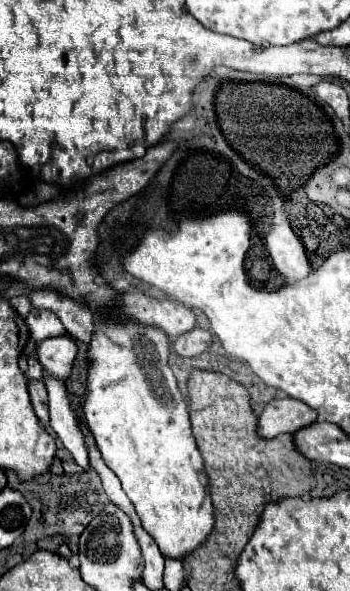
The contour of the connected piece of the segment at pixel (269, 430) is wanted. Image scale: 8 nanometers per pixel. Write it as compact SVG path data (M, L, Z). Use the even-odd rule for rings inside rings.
M291 397L273 399L259 415L259 435L271 439L281 433L297 433L299 429L315 421L317 421L315 411L307 407L303 401Z

